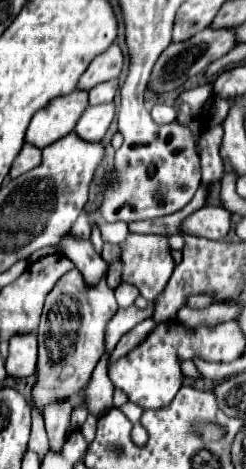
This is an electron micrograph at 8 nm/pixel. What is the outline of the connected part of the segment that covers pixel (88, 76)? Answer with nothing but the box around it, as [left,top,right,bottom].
[79,42,123,90]

